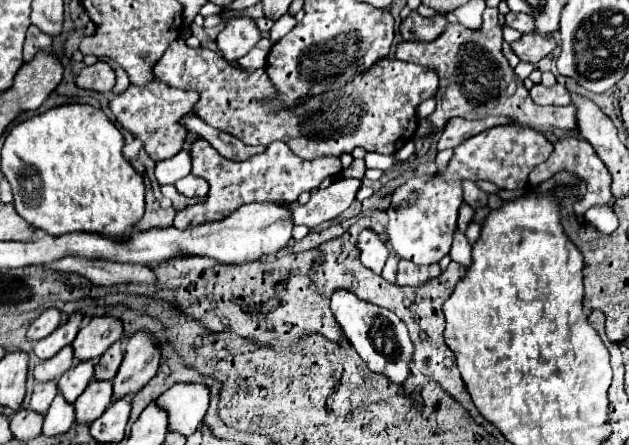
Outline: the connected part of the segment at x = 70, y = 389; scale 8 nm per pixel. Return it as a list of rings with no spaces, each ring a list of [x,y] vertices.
[[[92,359],[86,363],[76,363],[74,369],[66,371],[66,375],[62,375],[62,379],[58,379],[58,389],[66,397],[66,401],[74,403],[82,395],[86,385],[92,381],[92,377],[94,377],[94,361]]]

